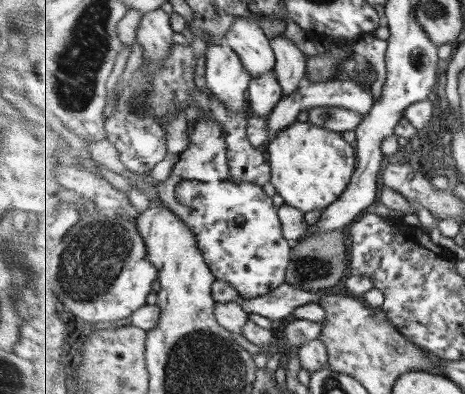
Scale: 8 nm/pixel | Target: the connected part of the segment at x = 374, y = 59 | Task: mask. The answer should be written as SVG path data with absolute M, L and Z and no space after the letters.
M372 34L362 35L353 45L353 52L363 60L369 62L376 72L376 79L370 86L371 94L375 96L375 101L379 99L382 86L386 80L385 55L387 40L381 40Z

